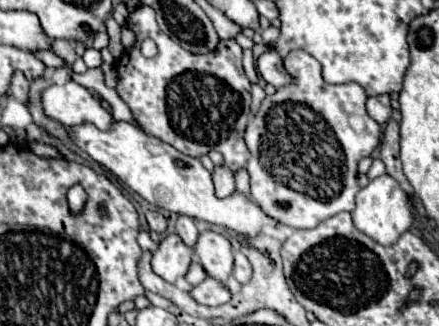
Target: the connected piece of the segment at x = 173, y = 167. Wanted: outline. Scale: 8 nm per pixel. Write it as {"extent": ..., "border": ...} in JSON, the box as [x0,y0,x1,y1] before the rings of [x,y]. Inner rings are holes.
{"extent":[71,121,281,237],"border":[[[115,121],[109,131],[99,131],[95,125],[85,123],[71,127],[71,133],[77,145],[85,153],[89,153],[93,161],[109,169],[119,181],[123,181],[145,201],[161,209],[179,215],[189,215],[211,225],[227,227],[245,237],[257,237],[265,225],[281,227],[277,219],[265,215],[265,211],[261,211],[261,207],[257,207],[257,203],[241,191],[235,191],[225,199],[217,199],[217,195],[213,195],[211,173],[203,167],[203,163],[197,157],[189,157],[177,151],[175,147],[169,147],[169,143],[161,143],[161,139],[145,135],[131,123]]]}

